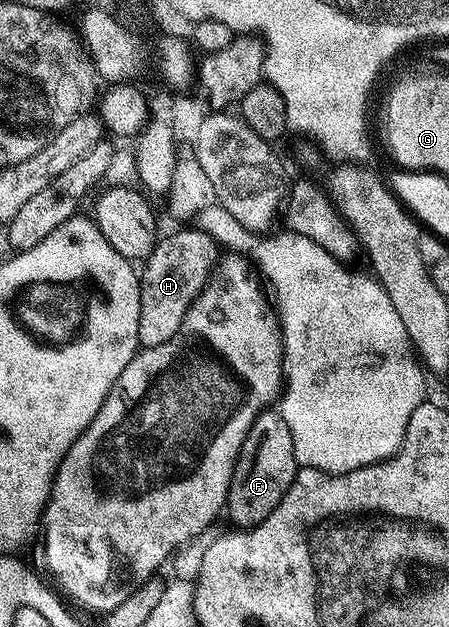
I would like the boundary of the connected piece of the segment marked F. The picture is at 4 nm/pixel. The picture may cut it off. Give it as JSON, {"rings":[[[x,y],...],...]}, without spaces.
{"rings":[[[280,410],[260,411],[243,441],[231,477],[227,500],[227,515],[229,511],[229,519],[233,522],[230,524],[237,529],[248,529],[271,517],[271,509],[283,501],[298,470],[291,429],[287,429],[287,421],[283,421]]]}

